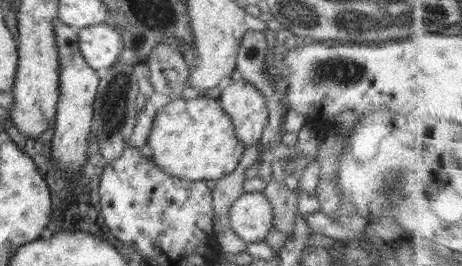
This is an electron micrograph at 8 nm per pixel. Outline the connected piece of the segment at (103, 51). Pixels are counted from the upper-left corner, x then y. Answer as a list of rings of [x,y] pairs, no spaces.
[[[107,22],[77,29],[78,45],[91,68],[109,68],[127,48],[127,44]]]

